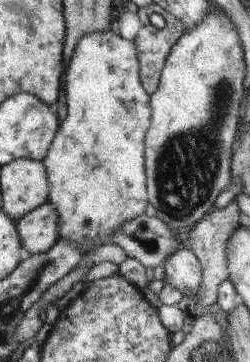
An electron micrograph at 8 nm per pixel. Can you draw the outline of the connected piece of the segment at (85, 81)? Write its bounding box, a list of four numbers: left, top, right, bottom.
[42,29,151,254]

